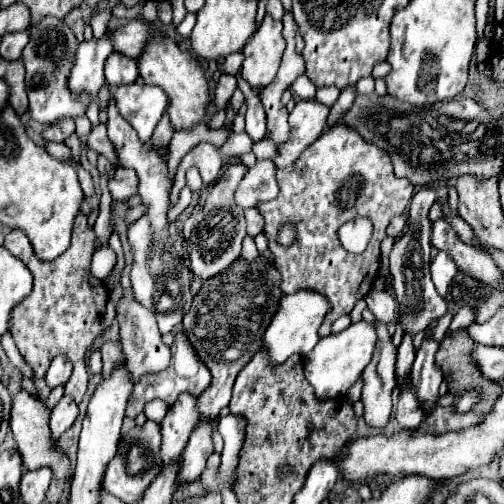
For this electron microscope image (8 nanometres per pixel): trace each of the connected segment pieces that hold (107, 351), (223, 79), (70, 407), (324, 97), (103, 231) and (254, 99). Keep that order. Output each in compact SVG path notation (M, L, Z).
M104 342L100 352L102 352L102 376L108 376L116 362L122 360L122 346L120 342Z
M222 74L214 92L214 102L216 104L226 104L228 98L231 98L233 92L236 90L236 76L230 74Z
M64 396L54 408L50 416L50 428L52 428L52 438L58 440L78 418L78 404L74 402L72 396Z
M328 86L328 88L324 88L324 90L318 90L318 92L316 92L316 100L318 100L320 104L328 106L328 108L338 100L338 96L340 96L340 90L336 90L334 86Z
M100 176L100 213L96 219L94 230L97 238L100 240L103 246L109 245L109 239L113 233L113 229L110 228L109 218L110 218L110 204L112 201L112 196L107 188L108 182L104 176Z
M238 82L238 86L244 90L244 96L248 100L248 110L246 110L246 134L258 142L264 138L266 134L266 112L264 112L264 106L260 102L258 96L254 94L248 94L248 84L244 82Z

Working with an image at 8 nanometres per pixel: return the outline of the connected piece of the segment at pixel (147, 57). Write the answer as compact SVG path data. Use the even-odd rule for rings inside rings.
M156 34L150 42L150 48L144 50L144 58L138 60L140 76L146 84L160 86L168 98L168 116L174 132L180 130L192 130L194 126L206 122L208 118L208 104L210 104L210 90L208 80L204 76L204 68L198 64L198 60L190 52L180 52L174 40L170 40L164 34Z

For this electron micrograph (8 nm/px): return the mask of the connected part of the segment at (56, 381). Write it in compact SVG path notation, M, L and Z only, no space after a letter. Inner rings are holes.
M56 356L46 372L46 384L50 388L64 386L68 382L70 374L72 374L72 362L68 362L68 358L64 358L64 356Z

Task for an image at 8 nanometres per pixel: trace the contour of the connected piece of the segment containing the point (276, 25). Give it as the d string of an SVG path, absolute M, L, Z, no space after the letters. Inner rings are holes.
M266 14L256 34L242 48L246 60L242 64L240 76L250 86L268 86L278 74L284 48L286 42L282 38L282 22Z

